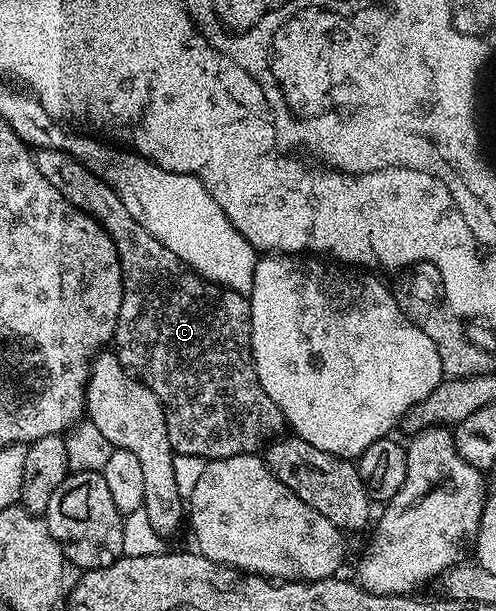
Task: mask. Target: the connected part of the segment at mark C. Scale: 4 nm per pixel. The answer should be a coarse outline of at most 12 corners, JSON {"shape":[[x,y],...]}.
{"shape":[[55,148],[33,163],[115,244],[111,346],[159,396],[174,455],[287,430],[248,297],[163,248]]}

